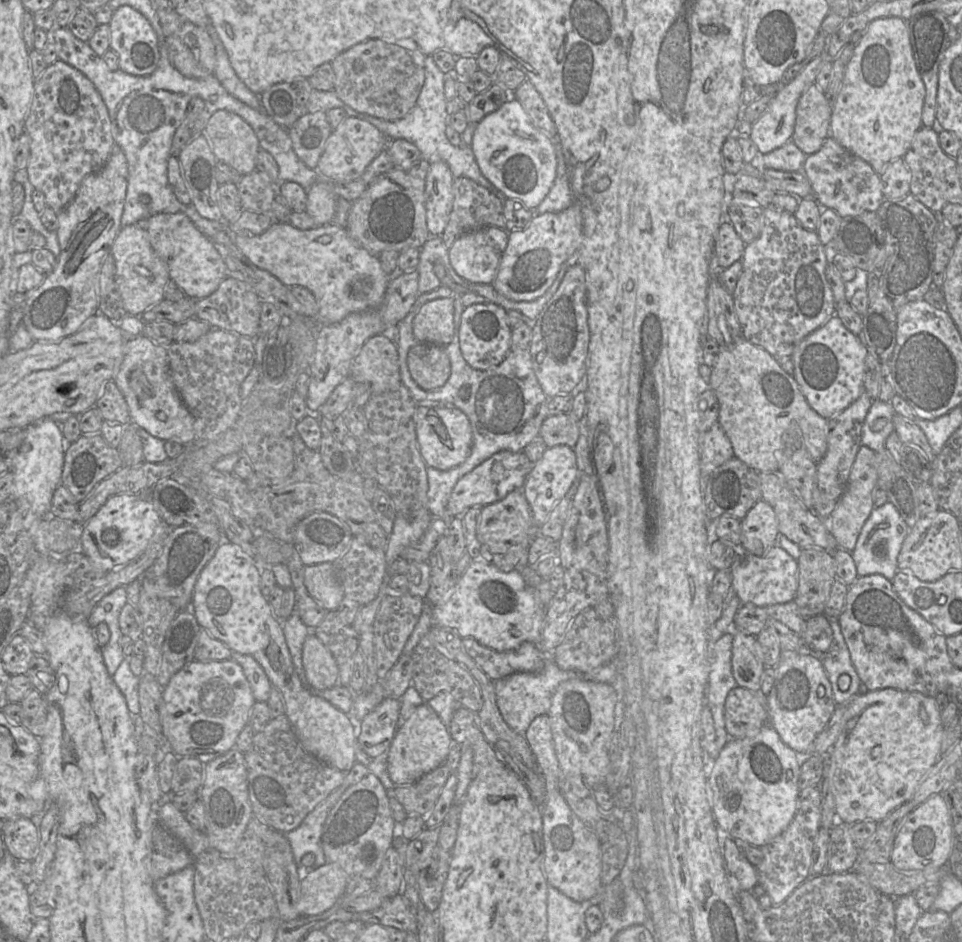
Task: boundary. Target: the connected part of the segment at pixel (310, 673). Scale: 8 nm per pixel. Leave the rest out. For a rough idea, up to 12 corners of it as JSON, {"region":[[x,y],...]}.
{"region":[[314,633],[304,640],[306,685],[325,690],[337,684],[337,662]]}

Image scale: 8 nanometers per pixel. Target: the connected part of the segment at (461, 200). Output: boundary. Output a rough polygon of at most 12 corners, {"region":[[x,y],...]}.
{"region":[[466,177],[454,178],[441,235],[447,249],[464,233],[505,229],[503,202]]}

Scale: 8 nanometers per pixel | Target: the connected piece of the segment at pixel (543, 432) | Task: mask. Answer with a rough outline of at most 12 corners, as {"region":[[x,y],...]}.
{"region":[[570,413],[548,416],[539,437],[545,445],[574,447],[582,425]]}

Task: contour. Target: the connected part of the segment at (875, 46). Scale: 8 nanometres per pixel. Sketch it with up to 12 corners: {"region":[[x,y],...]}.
{"region":[[873,20],[830,136],[877,174],[922,126],[907,21]]}

